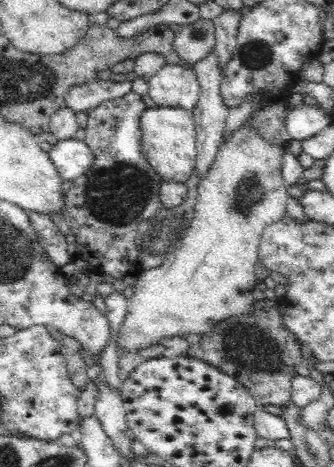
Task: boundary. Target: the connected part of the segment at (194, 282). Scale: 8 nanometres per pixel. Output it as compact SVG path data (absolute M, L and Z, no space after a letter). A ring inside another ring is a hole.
M252 113L228 138L223 137L223 143L218 145L214 155L214 163L210 163L210 169L199 181L195 216L182 241L166 255L162 265L137 274L137 282L133 285L135 292L128 300L128 311L120 328L119 351L125 347L125 351L136 354L144 347L157 345L166 336L204 334L214 327L214 323L252 309L252 291L259 281L254 273L254 263L259 260L261 233L287 214L291 197L282 175L287 147L270 144L270 140L260 136L258 129L260 126L254 122Z

